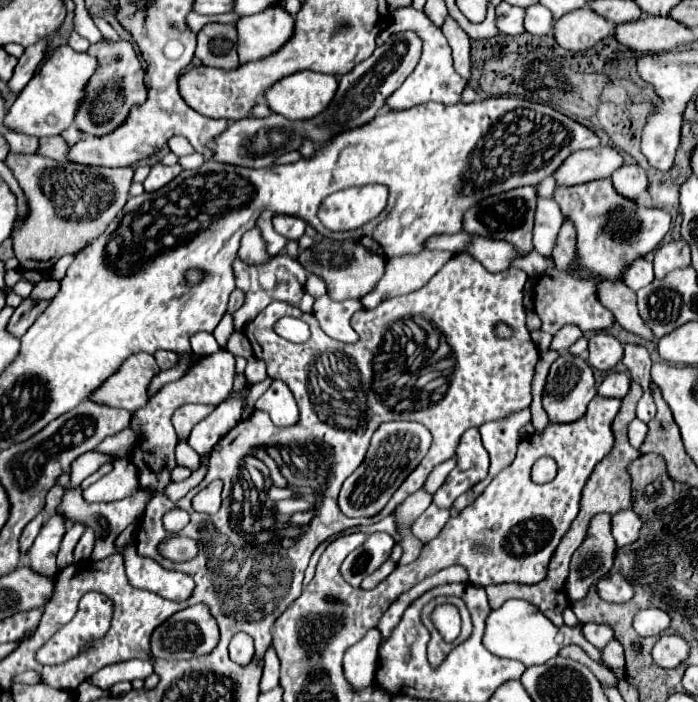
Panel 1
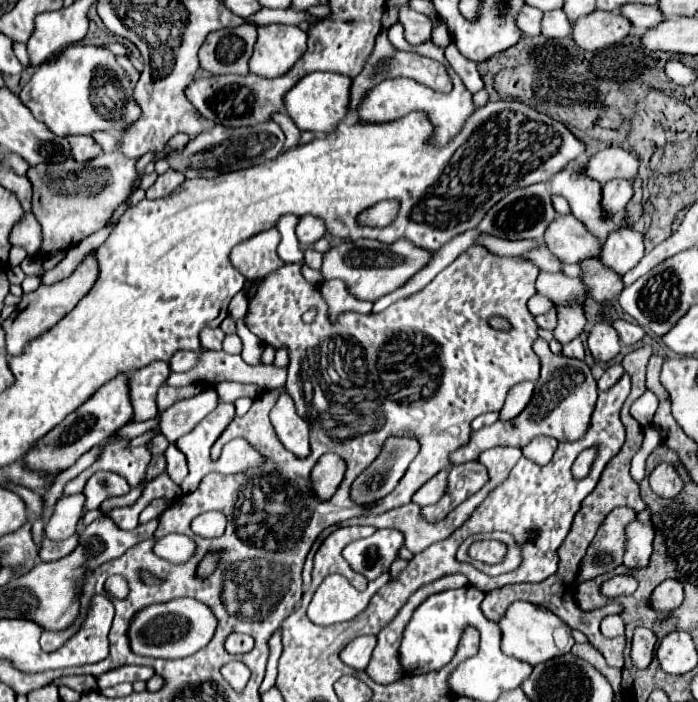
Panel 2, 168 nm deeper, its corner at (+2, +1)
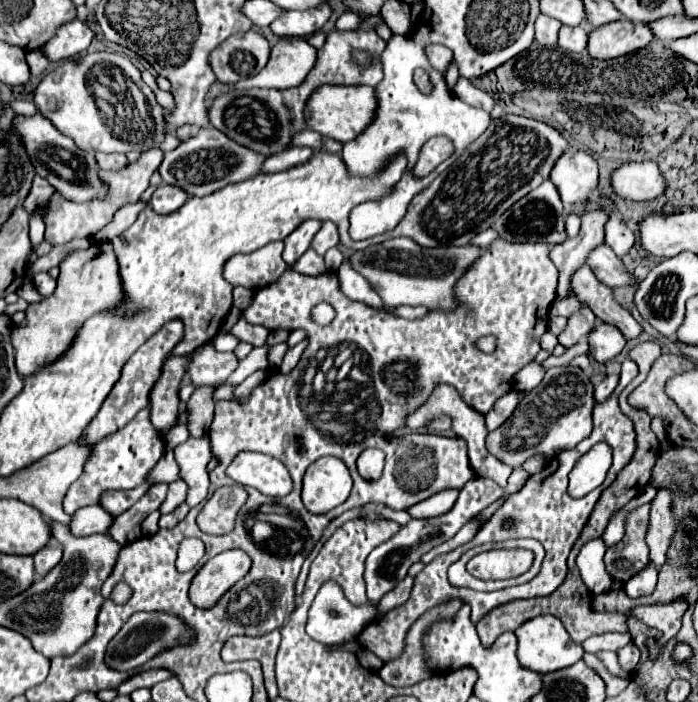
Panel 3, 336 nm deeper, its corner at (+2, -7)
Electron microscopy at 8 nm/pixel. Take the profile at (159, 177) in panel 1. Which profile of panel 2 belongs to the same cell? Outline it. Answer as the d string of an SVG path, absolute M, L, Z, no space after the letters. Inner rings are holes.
M167 170L165 174L161 174L157 178L157 182L147 190L147 198L149 200L157 200L157 198L165 198L169 196L175 188L179 188L183 184L185 176L183 174L177 174L175 170Z

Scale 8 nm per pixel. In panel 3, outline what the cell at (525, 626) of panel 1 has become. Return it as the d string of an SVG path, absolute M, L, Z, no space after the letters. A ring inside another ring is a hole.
M535 616L529 622L523 622L517 628L517 660L521 666L545 674L545 672L555 672L561 668L567 668L583 658L583 646L573 642L563 624L555 616Z

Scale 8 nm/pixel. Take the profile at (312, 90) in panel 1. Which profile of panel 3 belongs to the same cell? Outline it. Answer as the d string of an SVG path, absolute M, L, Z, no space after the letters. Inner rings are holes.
M325 84L319 86L319 90L313 90L311 98L305 104L305 114L309 112L309 118L305 118L307 126L321 136L333 138L337 142L349 142L357 134L361 134L367 126L369 120L375 114L375 90L369 86L335 86L335 84Z

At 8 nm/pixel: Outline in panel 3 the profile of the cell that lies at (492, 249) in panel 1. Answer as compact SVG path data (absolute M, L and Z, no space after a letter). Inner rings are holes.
M581 266L581 270L577 270L577 274L573 274L573 278L569 280L571 292L585 302L593 314L607 324L613 324L615 328L619 328L619 332L625 336L625 340L633 340L639 338L643 334L641 326L635 322L635 318L615 302L613 298L613 290L607 288L605 284L601 284L593 272L589 270L589 266Z

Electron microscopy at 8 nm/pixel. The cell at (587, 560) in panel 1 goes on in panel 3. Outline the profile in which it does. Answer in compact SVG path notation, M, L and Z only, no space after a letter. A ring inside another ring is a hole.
M649 504L635 508L625 518L625 536L617 546L607 548L605 568L611 578L627 582L635 572L649 564L649 548L645 544L645 532L649 522Z

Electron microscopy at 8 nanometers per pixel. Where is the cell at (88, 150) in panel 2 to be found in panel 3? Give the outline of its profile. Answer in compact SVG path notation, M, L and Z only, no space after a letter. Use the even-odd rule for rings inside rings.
M97 152L95 158L97 158L97 166L99 168L105 168L105 170L123 168L127 164L125 154L103 154L103 152Z

